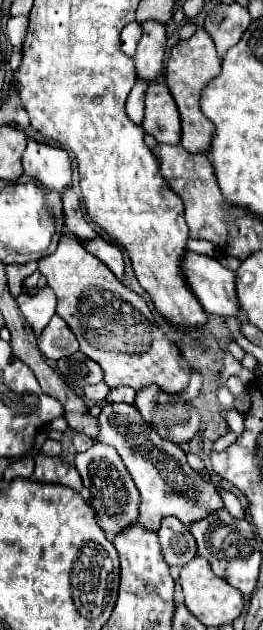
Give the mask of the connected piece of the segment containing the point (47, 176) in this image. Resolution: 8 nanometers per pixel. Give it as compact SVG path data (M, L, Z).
M30 140L22 156L24 174L32 176L46 190L62 194L72 186L72 162L64 148Z

